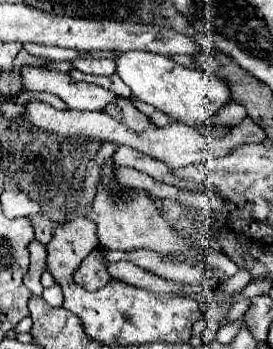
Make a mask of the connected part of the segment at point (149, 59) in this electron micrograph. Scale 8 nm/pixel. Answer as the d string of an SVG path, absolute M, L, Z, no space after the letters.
M139 50L123 52L117 58L117 74L131 88L133 96L137 96L141 102L155 106L159 112L195 130L203 126L211 126L217 112L231 102L229 86L221 76L201 68L185 68L173 62L169 56L159 56Z

